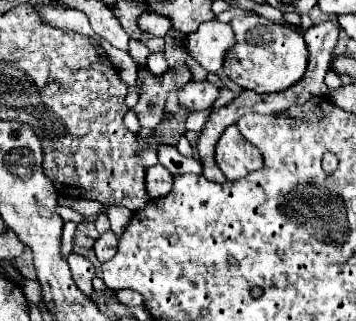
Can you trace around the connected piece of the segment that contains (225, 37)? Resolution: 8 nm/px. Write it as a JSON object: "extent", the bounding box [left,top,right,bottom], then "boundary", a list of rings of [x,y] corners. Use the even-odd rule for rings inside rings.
{"extent":[185,20,235,72],"boundary":[[[209,20],[203,22],[193,34],[185,38],[185,50],[207,70],[219,72],[225,60],[225,52],[235,44],[233,30],[229,24]]]}

